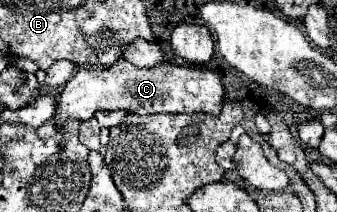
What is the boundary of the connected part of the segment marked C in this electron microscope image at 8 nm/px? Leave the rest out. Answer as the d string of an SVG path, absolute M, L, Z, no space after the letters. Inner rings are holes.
M118 58L114 66L104 70L78 70L72 80L64 86L58 98L56 122L64 124L68 116L78 120L88 120L96 110L126 110L132 114L194 114L208 112L220 114L226 88L220 74L200 68L200 66L178 66L172 62L160 62L156 68L138 68L128 60Z

